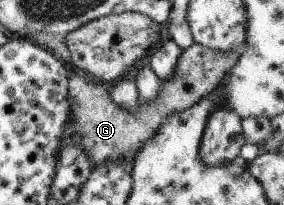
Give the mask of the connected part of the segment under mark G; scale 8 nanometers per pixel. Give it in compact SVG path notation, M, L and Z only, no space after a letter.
M193 43L181 51L171 78L160 81L157 96L151 102L139 102L138 99L132 112L115 104L103 85L83 79L83 72L70 68L66 91L73 103L68 114L72 126L72 141L86 154L91 169L108 162L132 163L142 144L151 139L167 117L195 106L195 103L216 89L230 72L242 49L243 45L233 52L219 52Z

